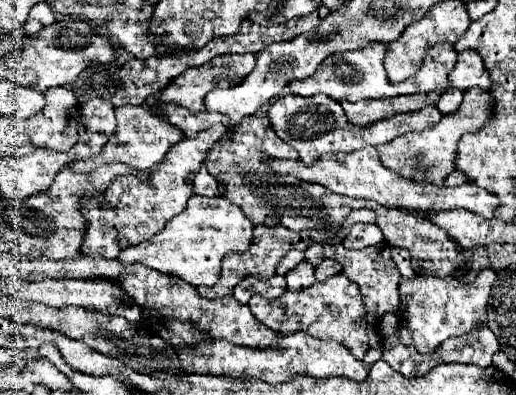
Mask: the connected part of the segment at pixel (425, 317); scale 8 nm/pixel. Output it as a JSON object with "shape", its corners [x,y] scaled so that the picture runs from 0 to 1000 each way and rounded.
{"shape":[[[938,684],[911,724],[891,719],[884,704],[833,704],[833,699],[802,699],[798,709],[775,709],[775,759],[787,780],[783,805],[791,830],[802,846],[802,866],[810,891],[833,896],[841,891],[864,856],[891,851],[915,841],[926,820],[942,815],[942,765],[950,749],[950,729],[961,694],[957,684]]]}

